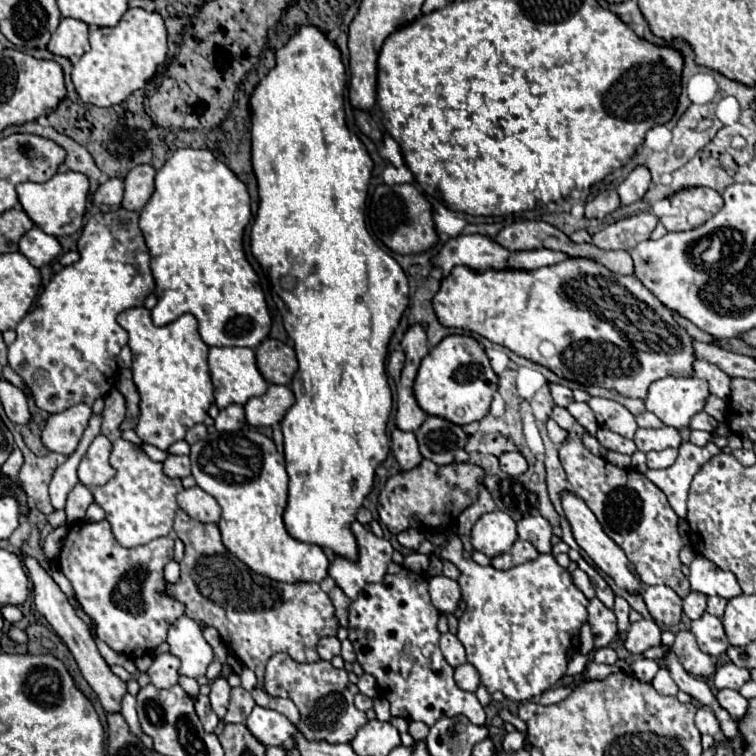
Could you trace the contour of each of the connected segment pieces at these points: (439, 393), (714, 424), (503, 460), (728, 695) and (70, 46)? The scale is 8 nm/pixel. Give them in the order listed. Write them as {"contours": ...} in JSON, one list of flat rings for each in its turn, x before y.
{"contours":[[[449,335,421,361,413,391,425,413,437,415,455,425,467,425,481,421,489,413,491,399,497,391,497,375,493,373,483,347,473,337]],[[705,411,703,413,697,413,691,419,691,429,701,429,701,431,707,431,707,433,713,433,717,427,719,427,719,421,713,419,711,415,707,415]],[[503,453,499,455,499,467,507,473,507,475,521,475,527,471,527,461,521,453]],[[721,689,717,695,717,701,723,705,723,709,727,709,733,717,739,717,743,719,747,715,747,709,749,709,749,701,737,693,737,691,731,691,731,689]],[[61,19,59,27,51,35,47,49,53,55,61,55,67,59,81,57,89,49,87,25,83,21,77,21,77,19]]]}

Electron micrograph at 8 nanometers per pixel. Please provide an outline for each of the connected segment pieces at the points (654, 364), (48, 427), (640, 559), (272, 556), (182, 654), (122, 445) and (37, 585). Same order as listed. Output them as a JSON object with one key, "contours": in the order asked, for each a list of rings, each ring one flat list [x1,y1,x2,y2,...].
{"contours":[[[567,259,561,261,557,265,551,267,541,267,535,271,485,271,485,273,475,273,463,265,455,267,451,271,449,277,445,277,441,281,441,289,439,293,433,297,433,305,435,305,435,313,439,317,439,323,445,327,455,327,455,329,463,329,469,333,479,333,481,337,499,343,507,349,511,349,515,355,531,359,543,367,549,367,553,373,557,373,563,379,571,379,577,381,581,385,597,385,597,387,605,387,605,389,613,389,625,397,633,397,633,399,645,399,649,385,653,381,659,381,667,375,693,375,693,361,695,361,695,351,693,351,693,337,689,337,689,333,675,323,675,319,671,317,671,313,661,305,661,301,637,279,637,277,623,277,617,275,613,271,609,271,607,267,591,261,591,259]],[[83,403,73,405,61,413,49,415,41,431,43,445,53,453,71,455,77,449,77,443,91,415,92,408]],[[567,431,567,439,559,447,559,459,573,491,595,513,607,537,625,551,627,559,635,565,639,579,645,585,667,585,681,599,687,597,691,593,689,579,681,573,679,561,679,551,687,545,687,539,679,535,679,517,671,509,667,497,663,497,663,491,643,473,635,469,619,469,591,453,583,439,573,431]],[[243,427,233,433,215,433,209,435,203,441,197,441,191,445,191,475,195,477,197,485,211,493,217,503,221,505,221,521,219,531,223,535,223,545,249,569,253,569,257,575,281,581,281,583,321,583,327,577,329,559,327,553,319,545,303,543,293,539,285,525,283,525,283,511,287,507,287,471,285,471,285,459,277,453,273,439,267,435]],[[185,615,179,617,169,627,167,643,169,643,169,651,181,659,179,675,185,677,205,675,209,663,213,661,213,649,203,639,201,627,193,619]],[[117,439,113,443,113,451,111,451,111,467,115,469,115,477,109,479,105,485,95,487,91,493,95,497,95,503,105,511,105,519,111,525,111,531,115,535,115,539,123,545,123,547,135,547,135,545,143,545,151,539,169,535,173,531,173,519,175,519,175,511,177,511,177,501,175,495,183,489,181,479,171,479,161,471,161,463,151,461,143,451,139,451,133,443]],[[19,553,19,559,23,563,23,567,27,567,29,571,29,577,33,581,33,595,35,595,35,609,47,619,47,623,53,627,53,631,65,641,65,645,69,647,69,651,73,653,79,669,81,669,81,675,85,677,85,681,91,685,91,689,97,693,101,705,105,711,119,711,119,705,121,705,121,699,123,695,127,693,127,687,125,687,125,681,121,681,119,677,115,677,109,669,109,665,105,663,105,659,101,657,87,625,75,615,73,607,69,605,67,601,67,595,59,589,59,585,53,581,53,577,39,565,39,561,31,555,25,555,25,553]]]}

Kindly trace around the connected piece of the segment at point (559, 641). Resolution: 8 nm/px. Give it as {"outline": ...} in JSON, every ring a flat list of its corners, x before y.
{"outline":[[457,533,449,537,449,545,443,549,443,557,459,569,457,583,461,587,467,609,459,619,457,637,467,651,467,661,479,671,485,689,489,693,501,691,511,701,527,701,555,687,563,679,569,659,573,659,579,651,579,629,587,621,589,605,585,595,573,585,569,571,563,569,553,555,539,555,537,559,507,571,499,571,491,565,481,567,473,559,465,559,461,555,461,541]]}

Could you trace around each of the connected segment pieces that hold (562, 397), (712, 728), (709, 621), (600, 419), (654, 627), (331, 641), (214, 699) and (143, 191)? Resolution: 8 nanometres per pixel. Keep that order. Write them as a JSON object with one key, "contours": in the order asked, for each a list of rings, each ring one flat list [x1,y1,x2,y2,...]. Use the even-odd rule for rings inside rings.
{"contours":[[[551,383,551,395,553,395,553,401,559,405,559,407,567,407,571,401,573,401,573,393,569,387,563,387,563,385,555,385]],[[699,709,695,715,695,725,701,731,701,735,719,735,719,721,715,719,715,715,711,713,711,709]],[[705,613,699,621,691,623,691,633,697,637,699,649,711,657,719,657,729,649,729,641,723,631,721,619,709,613]],[[591,397,589,407,593,409,599,427,619,433,627,439,633,439,633,435,637,431,637,423,635,423,635,417,621,403,611,401,611,399]],[[641,619,633,623,625,639,625,647,631,653,639,653,639,655,659,643,661,643,661,629,653,619]],[[323,637,317,645,317,653,325,661,331,661,335,655,339,655,339,651,341,651,341,643,337,637]],[[217,677,211,681,211,693,209,693,209,699,211,699,211,707,213,711,223,717,225,711,227,711,227,705,229,705,229,693,231,693,231,687,227,683,225,677]],[[139,165,131,169,131,173,125,177,125,195,121,207,139,213,153,193,153,177,155,169,151,165]]]}

